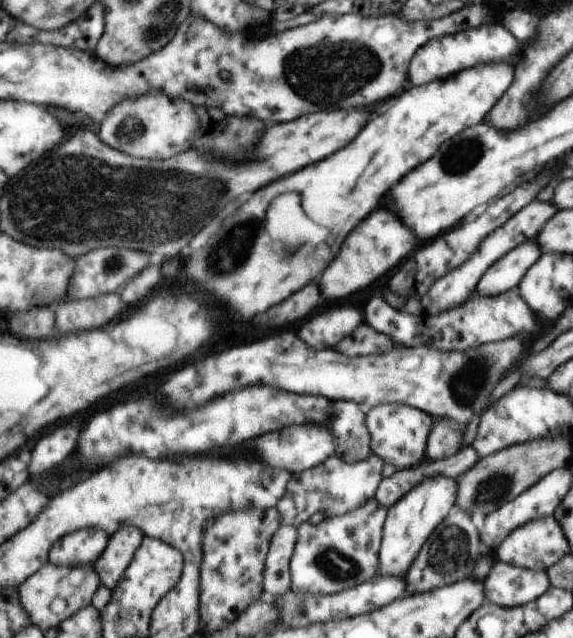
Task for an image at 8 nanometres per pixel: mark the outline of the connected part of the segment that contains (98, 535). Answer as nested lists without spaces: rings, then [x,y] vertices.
[[[82,528],[62,536],[49,550],[49,562],[56,565],[81,566],[94,564],[104,554],[110,535],[100,528]]]

